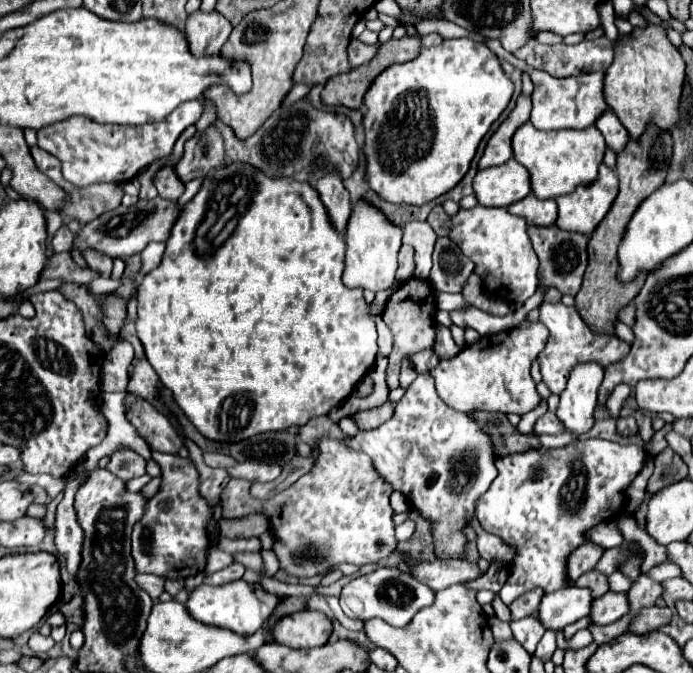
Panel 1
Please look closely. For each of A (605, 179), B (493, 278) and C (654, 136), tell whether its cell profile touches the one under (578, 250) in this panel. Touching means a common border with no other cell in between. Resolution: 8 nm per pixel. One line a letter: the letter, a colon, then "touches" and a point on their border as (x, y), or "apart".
A: touches (570, 231)
B: touches (535, 253)
C: touches (585, 268)

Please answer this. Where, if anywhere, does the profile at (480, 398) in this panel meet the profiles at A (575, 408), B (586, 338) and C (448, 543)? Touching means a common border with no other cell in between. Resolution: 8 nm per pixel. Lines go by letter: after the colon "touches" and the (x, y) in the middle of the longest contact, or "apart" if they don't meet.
A: apart
B: touches (546, 341)
C: touches (442, 398)

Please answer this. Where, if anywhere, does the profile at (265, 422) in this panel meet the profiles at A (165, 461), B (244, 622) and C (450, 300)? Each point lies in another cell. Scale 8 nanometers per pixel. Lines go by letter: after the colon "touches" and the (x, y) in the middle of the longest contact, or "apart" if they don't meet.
A: apart
B: apart
C: apart

